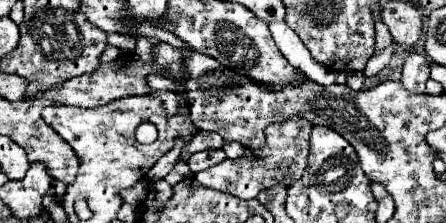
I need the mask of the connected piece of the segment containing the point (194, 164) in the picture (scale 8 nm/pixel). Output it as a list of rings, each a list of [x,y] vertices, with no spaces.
[[[207,149],[207,151],[193,153],[187,163],[189,163],[189,167],[191,167],[193,173],[199,173],[203,169],[209,169],[209,167],[221,163],[223,159],[227,159],[227,155],[225,155],[223,149]]]

